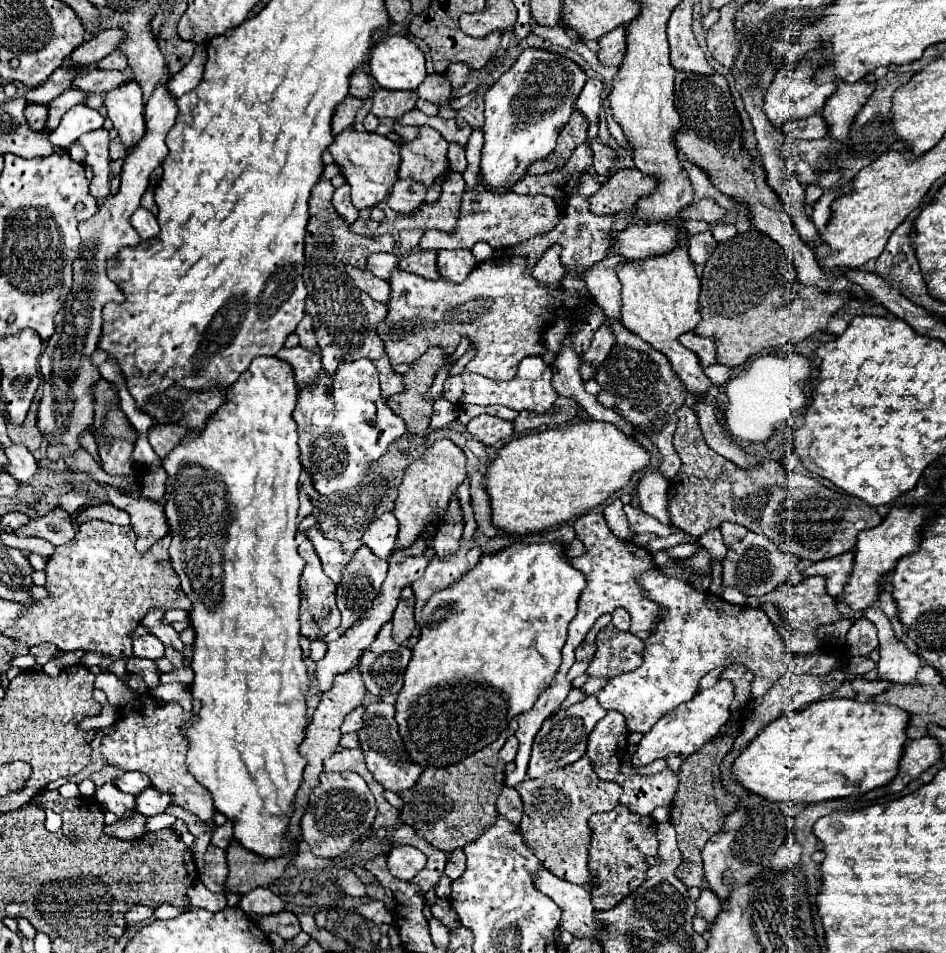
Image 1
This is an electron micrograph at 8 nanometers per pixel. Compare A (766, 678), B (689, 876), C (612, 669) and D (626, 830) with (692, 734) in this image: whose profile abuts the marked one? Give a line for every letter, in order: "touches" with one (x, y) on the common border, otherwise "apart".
A: touches (671, 711)
B: touches (700, 747)
C: apart
D: apart

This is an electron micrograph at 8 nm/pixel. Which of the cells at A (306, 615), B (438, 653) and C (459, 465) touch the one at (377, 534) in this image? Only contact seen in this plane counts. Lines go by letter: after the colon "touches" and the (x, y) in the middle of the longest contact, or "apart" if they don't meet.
A: apart
B: apart
C: touches (398, 529)

